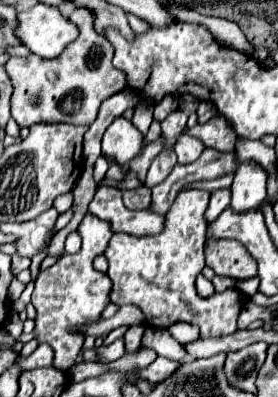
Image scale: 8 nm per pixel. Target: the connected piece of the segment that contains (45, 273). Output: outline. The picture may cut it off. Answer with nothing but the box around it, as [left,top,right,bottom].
[32,212,112,372]

